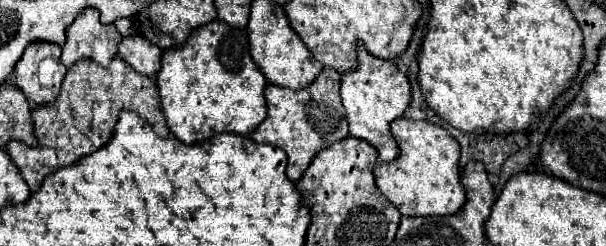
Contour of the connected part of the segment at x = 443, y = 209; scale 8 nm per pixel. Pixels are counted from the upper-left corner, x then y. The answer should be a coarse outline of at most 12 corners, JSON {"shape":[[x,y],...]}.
{"shape":[[425,120],[391,124],[399,156],[373,170],[403,216],[465,204],[459,144]]}

